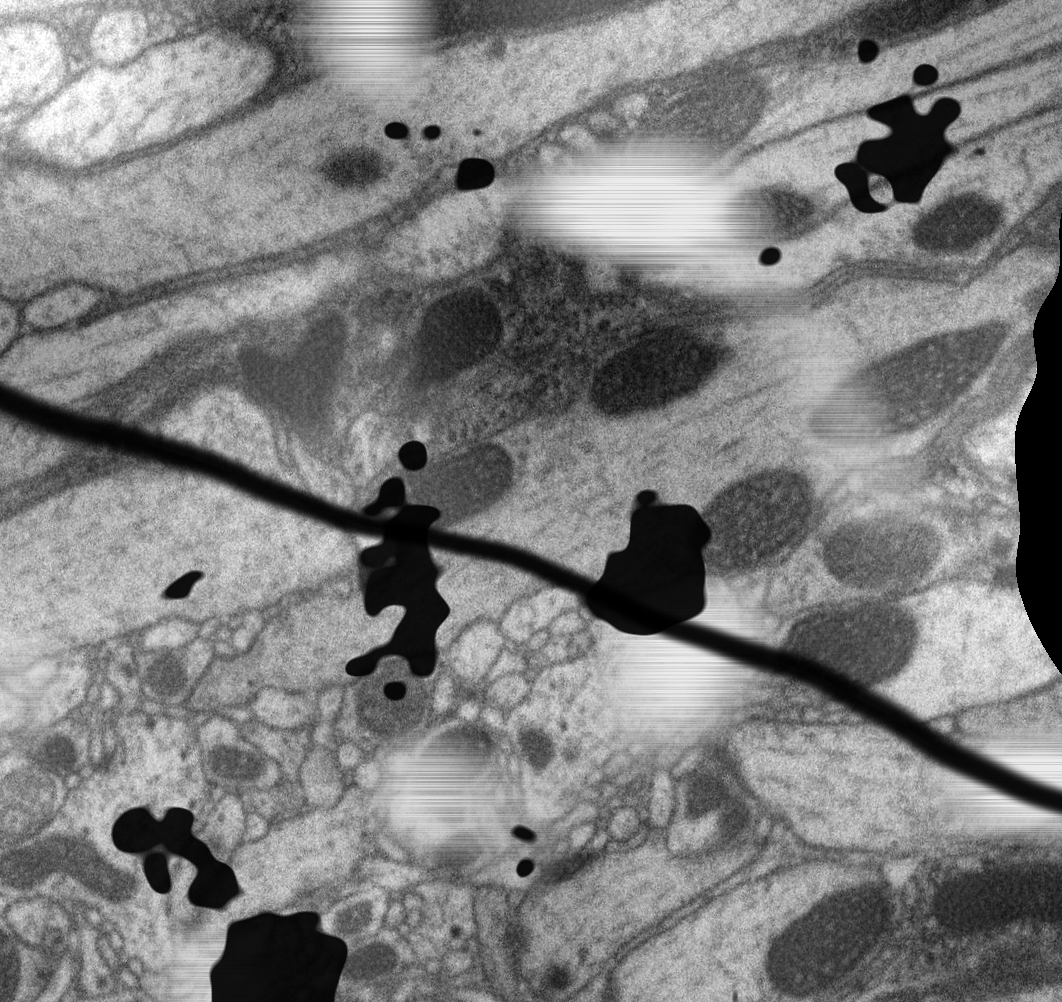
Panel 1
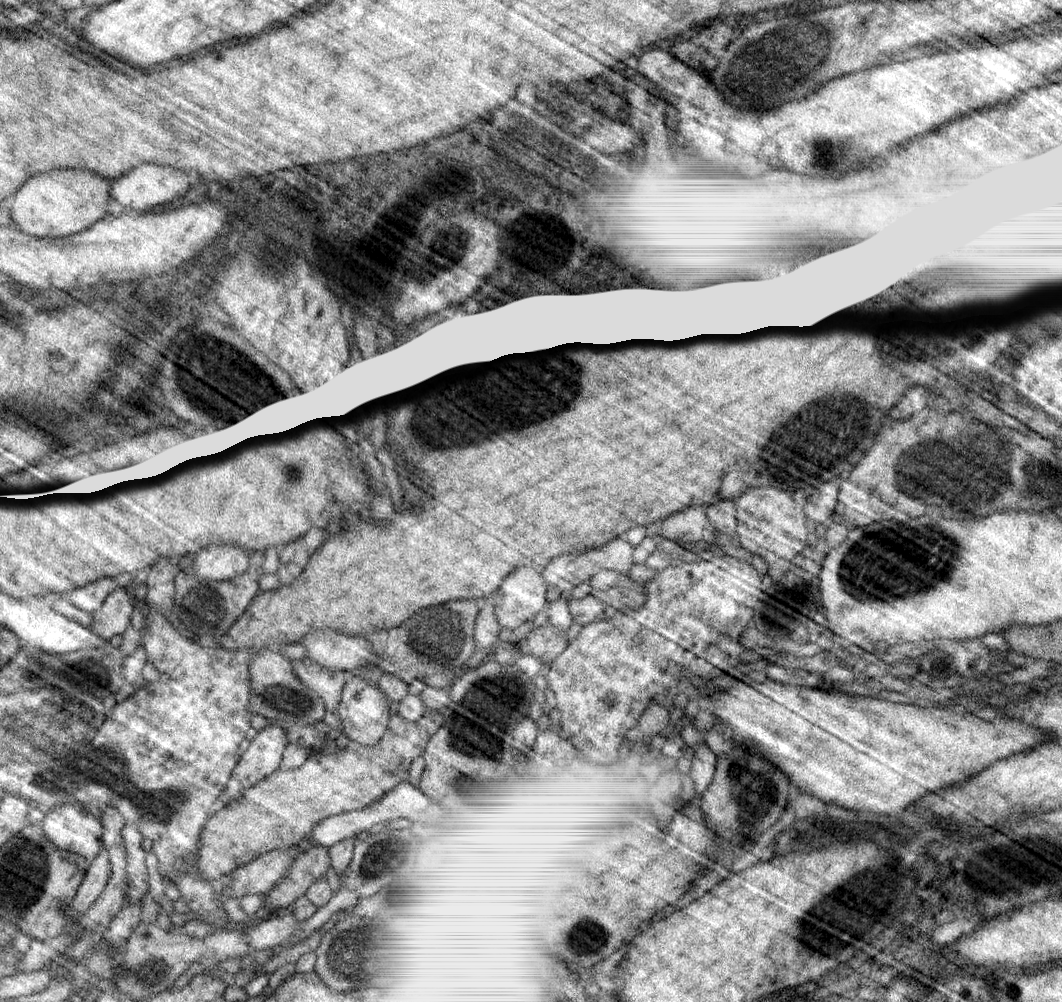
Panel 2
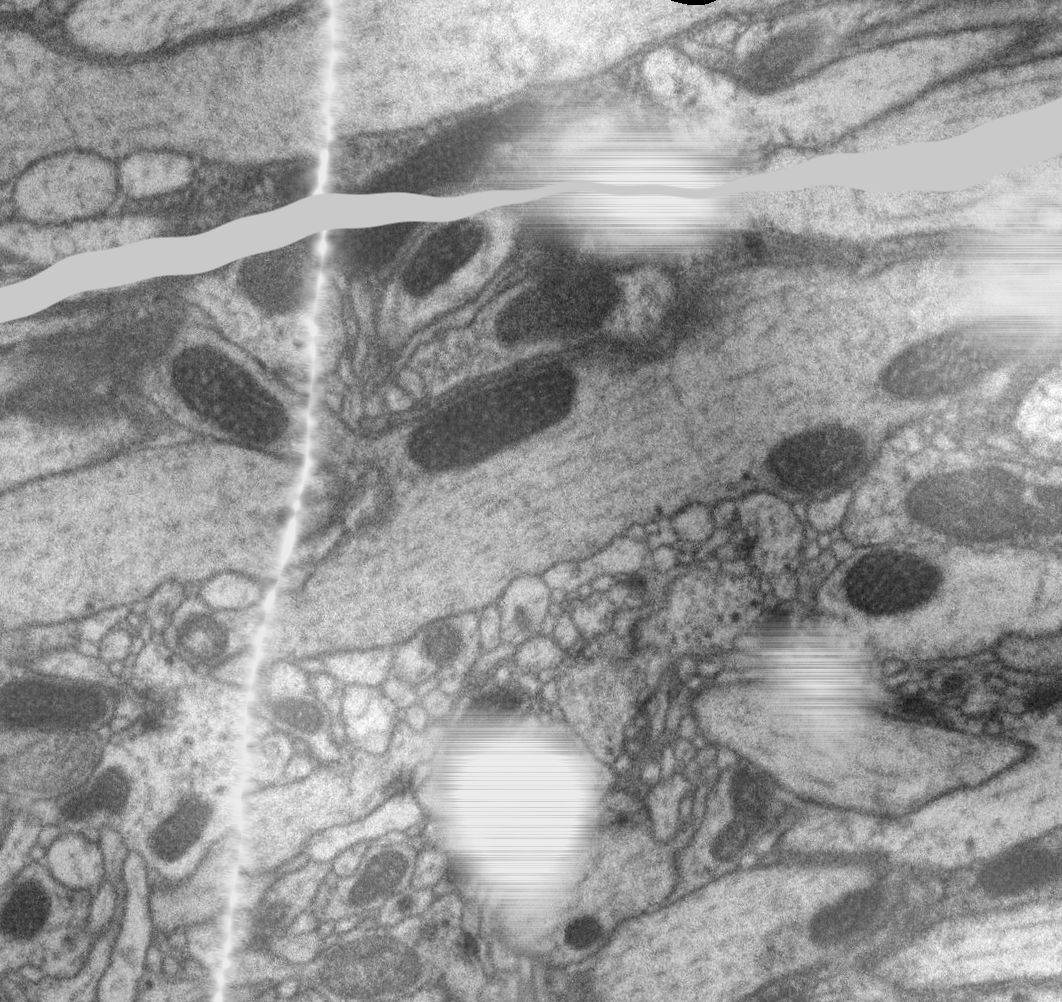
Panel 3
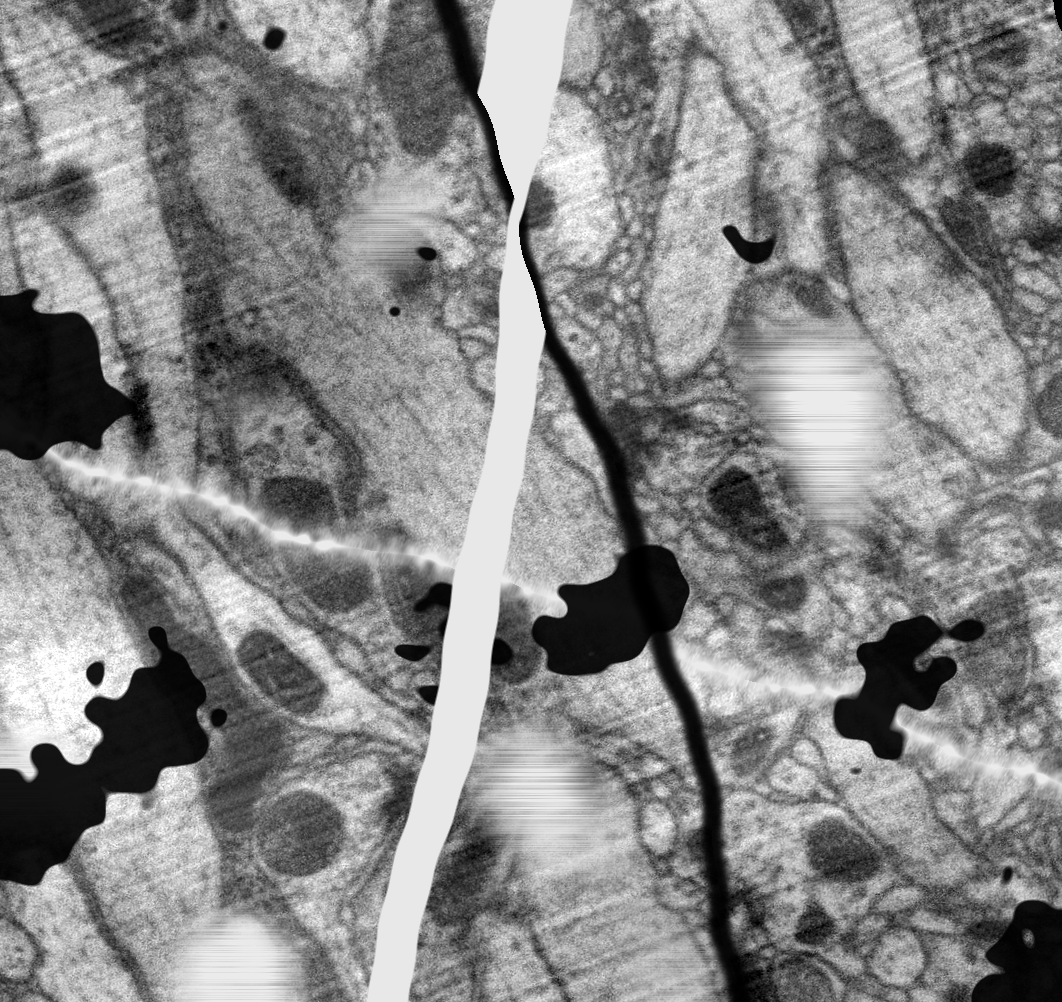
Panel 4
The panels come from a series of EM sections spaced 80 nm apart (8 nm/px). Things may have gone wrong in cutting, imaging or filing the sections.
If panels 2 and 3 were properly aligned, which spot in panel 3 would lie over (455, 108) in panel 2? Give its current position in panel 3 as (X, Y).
(458, 97)

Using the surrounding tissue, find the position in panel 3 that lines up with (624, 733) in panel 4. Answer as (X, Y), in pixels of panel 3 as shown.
(337, 546)

